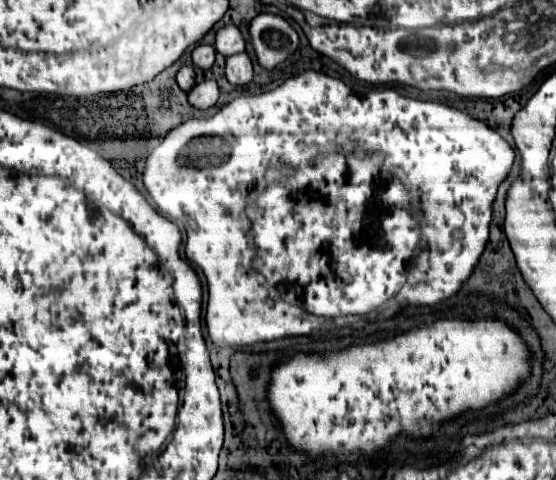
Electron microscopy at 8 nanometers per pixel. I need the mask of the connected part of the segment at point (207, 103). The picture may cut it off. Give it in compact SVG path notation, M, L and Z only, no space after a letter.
M207 80L207 82L201 82L197 84L189 94L189 104L195 106L197 110L201 112L207 112L211 110L215 104L217 104L217 98L219 98L219 88L215 84L215 80Z

